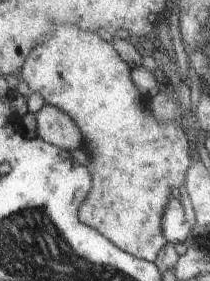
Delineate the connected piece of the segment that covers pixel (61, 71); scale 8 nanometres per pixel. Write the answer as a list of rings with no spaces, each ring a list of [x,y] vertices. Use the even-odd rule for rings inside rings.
[[[64,26],[32,50],[20,73],[29,89],[39,93],[45,104],[59,107],[71,115],[82,130],[84,148],[90,160],[88,171],[93,179],[93,188],[79,211],[82,223],[102,232],[122,251],[155,263],[167,244],[162,233],[162,215],[172,197],[172,189],[178,189],[180,185],[184,187],[186,183],[190,166],[194,163],[190,158],[194,146],[178,122],[161,124],[157,120],[148,107],[150,98],[140,95],[134,87],[131,70],[130,64],[112,43],[94,32]]]

